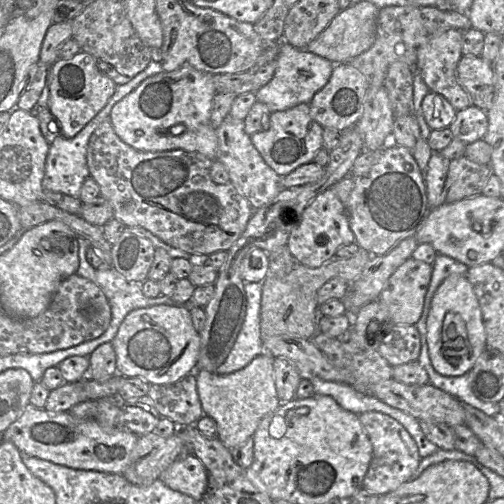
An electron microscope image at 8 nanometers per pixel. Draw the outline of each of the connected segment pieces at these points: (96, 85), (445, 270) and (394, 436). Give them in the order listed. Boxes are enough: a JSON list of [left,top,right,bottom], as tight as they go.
[[47,50,116,139],[415,253,468,342],[359,411,421,495]]

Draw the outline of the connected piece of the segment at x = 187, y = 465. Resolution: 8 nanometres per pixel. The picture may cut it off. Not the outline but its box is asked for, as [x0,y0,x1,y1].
[159,455,208,501]

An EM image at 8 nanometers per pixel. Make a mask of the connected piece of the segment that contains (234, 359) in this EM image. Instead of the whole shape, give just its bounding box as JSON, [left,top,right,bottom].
[216,282,264,375]

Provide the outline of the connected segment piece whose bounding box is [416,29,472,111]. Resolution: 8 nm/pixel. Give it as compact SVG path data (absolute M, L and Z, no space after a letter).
M450 29L441 34L427 37L418 47L416 68L431 92L444 96L457 110L472 105L467 91L460 85L457 78L457 66L462 58L463 31Z

